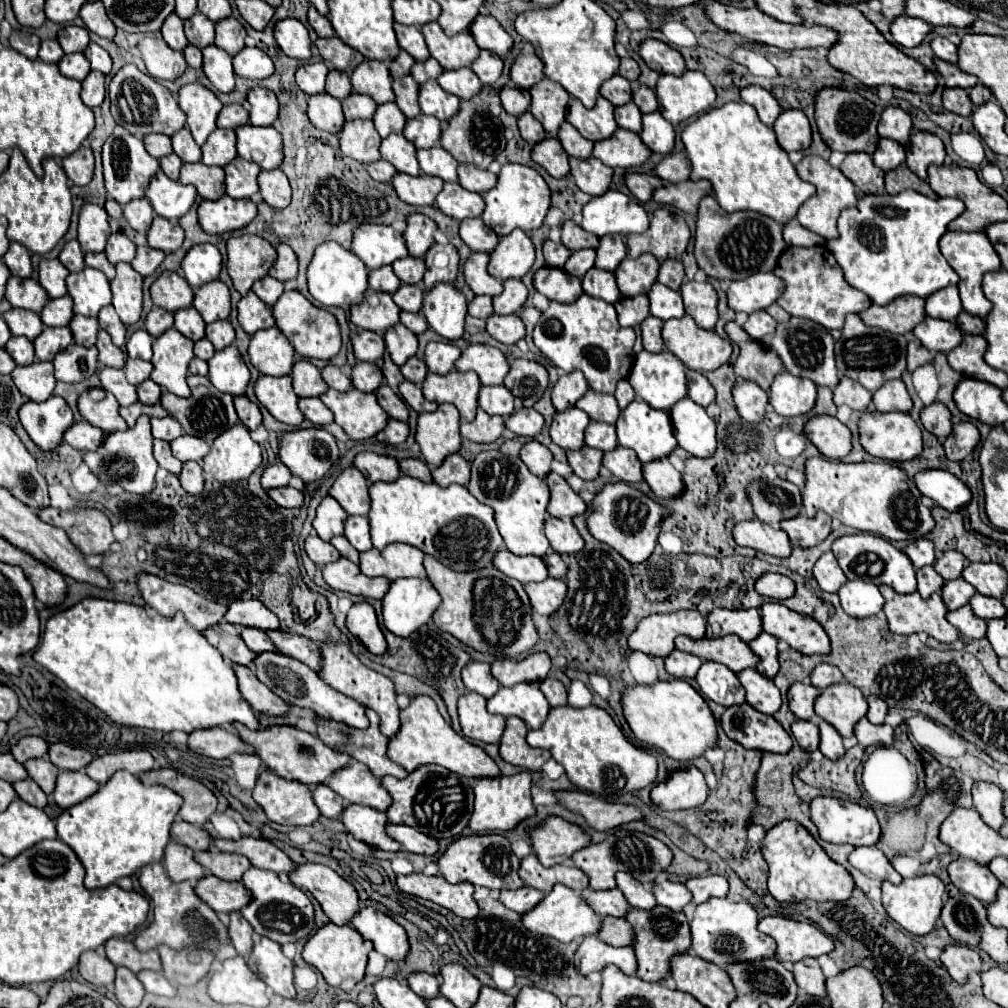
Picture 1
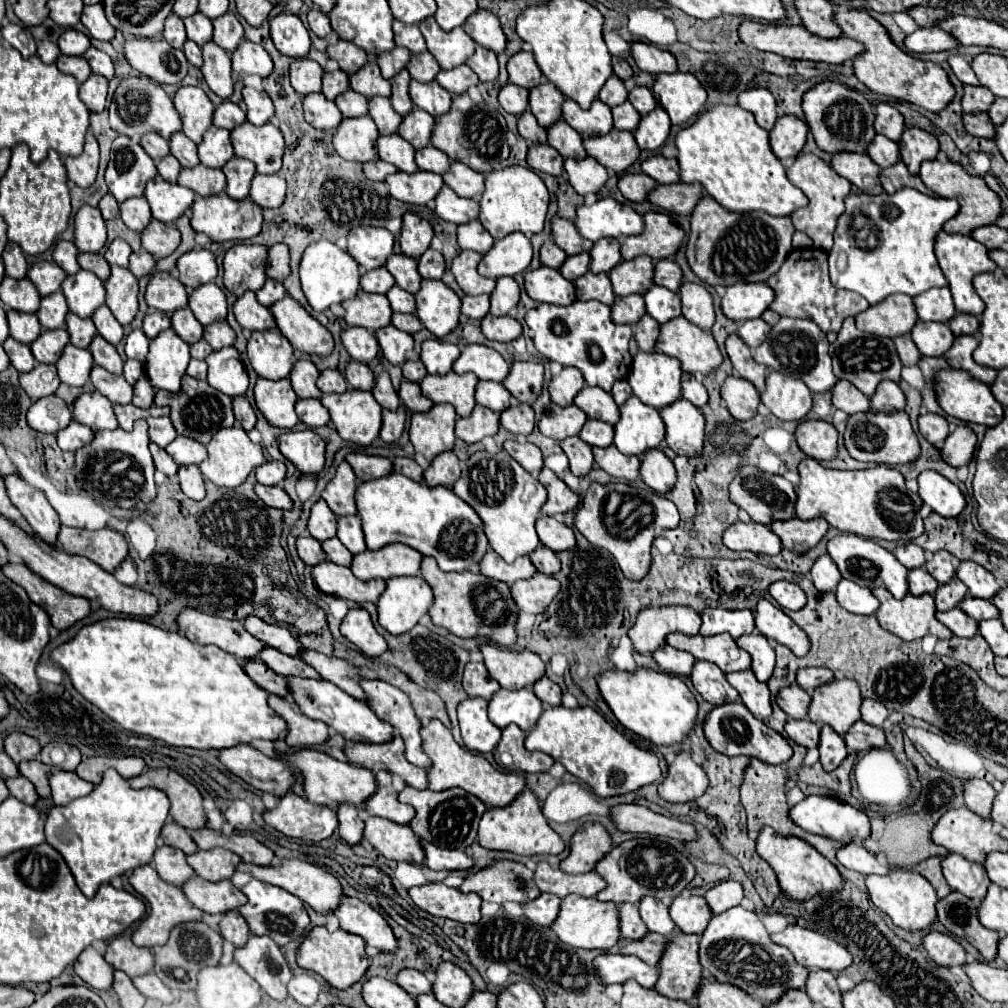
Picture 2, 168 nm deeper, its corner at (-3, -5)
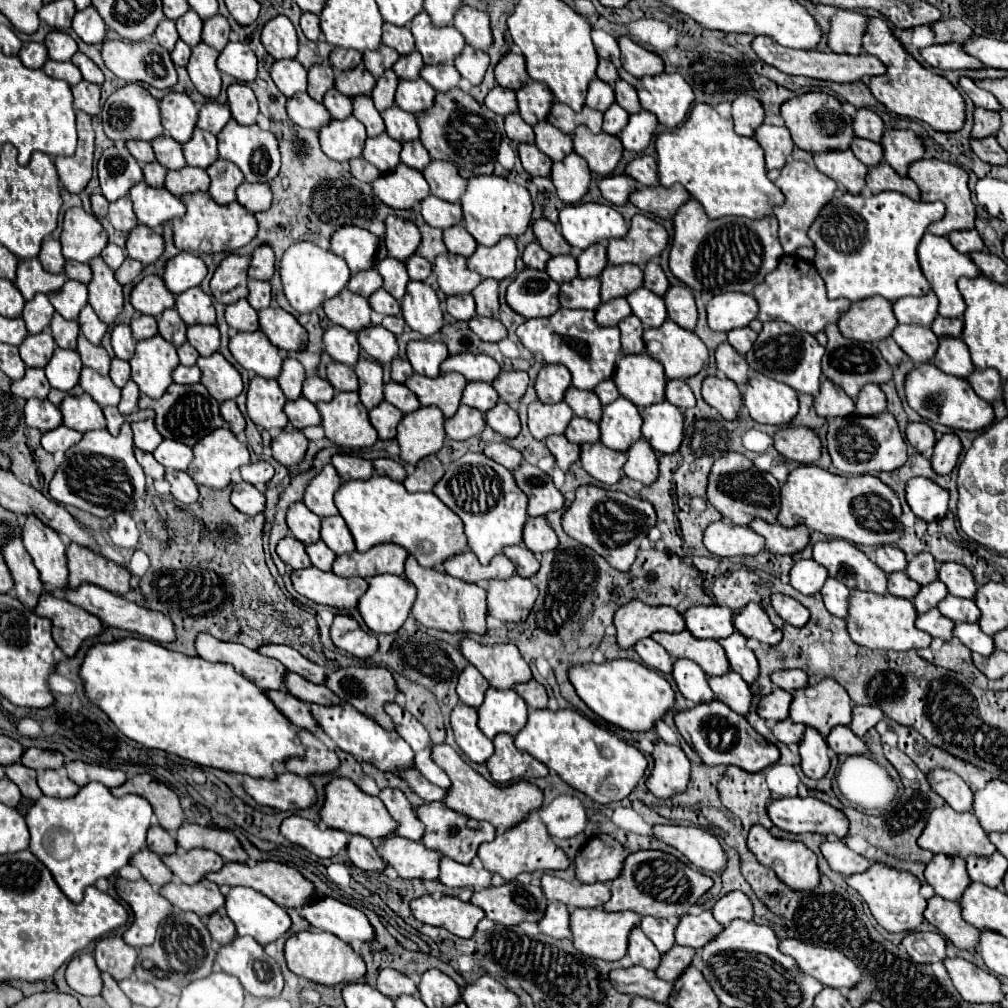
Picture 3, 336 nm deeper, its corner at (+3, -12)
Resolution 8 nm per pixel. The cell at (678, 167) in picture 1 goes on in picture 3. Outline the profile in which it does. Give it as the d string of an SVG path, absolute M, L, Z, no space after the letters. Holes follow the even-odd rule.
M639 156L635 160L631 160L625 168L625 174L635 178L639 184L645 186L657 186L657 162L653 156Z

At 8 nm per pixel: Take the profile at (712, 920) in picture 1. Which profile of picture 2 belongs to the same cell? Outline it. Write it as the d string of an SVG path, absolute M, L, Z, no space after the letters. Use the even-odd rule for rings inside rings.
M731 907L725 913L711 917L707 929L701 935L699 959L705 973L713 975L721 983L737 985L761 1003L779 999L789 987L803 989L807 979L807 969L803 969L793 959L787 947L775 945L759 917L743 907Z

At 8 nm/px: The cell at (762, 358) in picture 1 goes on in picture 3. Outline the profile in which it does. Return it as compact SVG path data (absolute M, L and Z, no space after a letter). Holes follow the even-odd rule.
M723 342L717 350L715 350L715 364L717 368L729 378L733 380L737 386L743 386L747 382L747 374L749 374L749 366L745 362L743 356L737 354L737 350L733 350L733 346L729 342Z

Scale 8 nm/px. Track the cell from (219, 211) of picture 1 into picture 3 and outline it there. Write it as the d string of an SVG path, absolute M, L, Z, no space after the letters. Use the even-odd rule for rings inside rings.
M207 192L185 194L179 198L187 206L187 214L183 218L173 218L173 242L179 250L195 252L195 254L215 254L215 252L229 252L237 250L253 240L257 234L257 220L255 216L245 210L239 202L231 202L219 206L209 198Z

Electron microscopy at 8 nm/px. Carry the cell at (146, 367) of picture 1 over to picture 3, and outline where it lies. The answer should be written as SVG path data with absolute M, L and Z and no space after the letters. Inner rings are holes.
M113 358L113 360L111 360L109 378L111 378L119 388L125 386L125 382L129 380L129 374L131 374L131 368L129 368L129 362L127 362L127 360L121 360L121 358Z

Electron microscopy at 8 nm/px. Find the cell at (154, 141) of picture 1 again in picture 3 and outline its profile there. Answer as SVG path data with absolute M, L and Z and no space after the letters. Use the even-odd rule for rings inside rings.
M129 140L127 142L127 150L131 152L131 156L139 162L139 164L147 164L155 160L155 152L151 148L149 142L141 142L141 140Z

